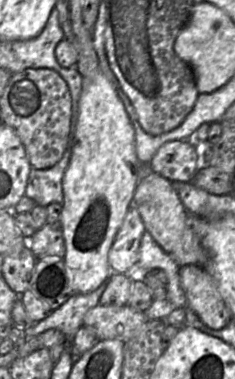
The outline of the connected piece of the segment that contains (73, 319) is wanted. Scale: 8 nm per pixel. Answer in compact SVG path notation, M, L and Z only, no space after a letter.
M104 281L96 290L89 293L75 293L47 318L25 329L26 341L49 329L57 329L65 335L68 344L73 344L73 337L83 326L85 314L99 304L106 283L107 281Z

